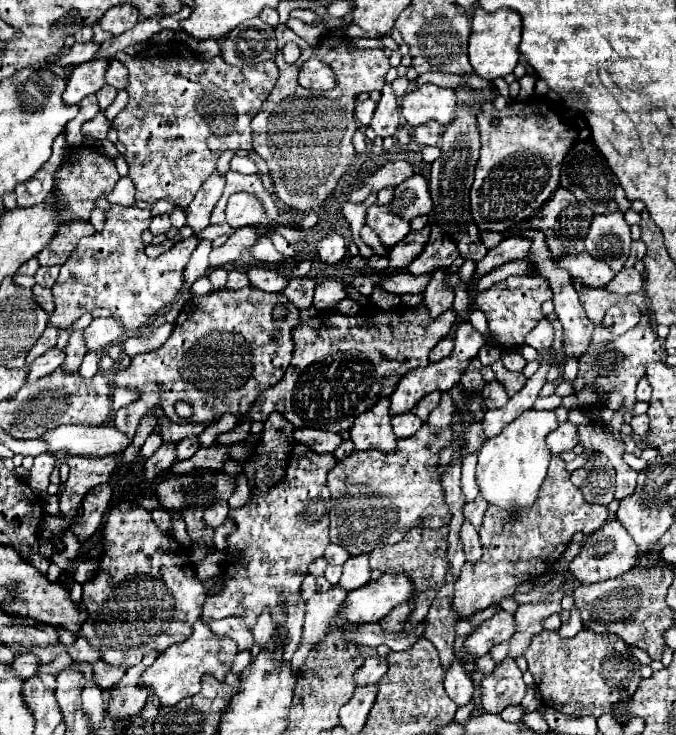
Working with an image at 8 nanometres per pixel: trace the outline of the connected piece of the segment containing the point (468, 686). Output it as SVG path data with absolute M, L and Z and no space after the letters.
M453 660L451 668L445 672L445 690L457 706L467 706L473 698L473 682L463 668L461 660Z

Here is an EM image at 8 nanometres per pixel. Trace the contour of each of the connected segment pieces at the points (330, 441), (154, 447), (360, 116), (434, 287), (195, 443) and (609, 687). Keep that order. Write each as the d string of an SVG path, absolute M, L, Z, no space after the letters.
M297 428L293 436L297 442L309 446L311 450L315 450L319 454L333 452L343 442L343 438L339 434L329 432L329 430L315 430L315 428Z
M155 430L149 435L145 443L140 449L140 454L145 457L151 457L161 446L162 444L162 436L159 432Z
M373 100L357 102L357 106L355 106L355 116L357 116L357 120L359 120L363 126L369 126L369 124L371 124L373 112L375 112L375 102L373 102Z
M437 272L431 278L431 284L427 284L427 288L425 288L423 294L425 294L423 304L429 308L429 314L431 316L439 316L445 310L449 310L451 304L453 304L453 298L455 298L453 288L447 288L441 272Z
M193 436L193 438L185 438L177 444L177 458L191 458L197 450L201 448L201 440L199 436Z
M583 628L573 638L561 638L555 630L543 630L537 634L531 642L531 646L525 650L525 658L529 664L529 672L535 678L535 686L543 698L543 704L547 706L569 706L569 712L573 716L601 716L605 712L611 712L611 708L627 696L635 694L635 688L639 686L641 676L641 662L631 654L629 644L625 644L619 636L613 634L595 634L589 628Z

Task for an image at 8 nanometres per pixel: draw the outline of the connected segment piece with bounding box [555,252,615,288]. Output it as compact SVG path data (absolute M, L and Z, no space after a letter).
M587 252L579 254L579 256L563 256L563 258L555 260L555 264L559 268L565 268L573 280L581 278L583 284L593 286L593 288L603 288L615 278L615 272L607 264L601 264Z

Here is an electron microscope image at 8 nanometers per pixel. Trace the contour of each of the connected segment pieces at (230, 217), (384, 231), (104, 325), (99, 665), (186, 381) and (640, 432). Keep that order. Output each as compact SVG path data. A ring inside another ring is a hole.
M239 192L233 194L229 198L227 204L227 224L231 228L241 228L241 226L265 226L267 230L271 230L271 224L275 220L267 218L265 208L261 204L261 200L255 194L249 192Z
M371 204L367 208L367 224L375 230L381 244L387 248L393 248L399 240L403 240L403 236L407 236L407 232L411 232L409 222L401 216L395 216L391 204Z
M113 316L109 318L95 318L87 328L85 328L85 342L87 350L103 350L111 346L113 342L123 338L123 324L115 320Z
M103 660L95 662L93 668L95 668L93 678L95 678L95 682L97 682L101 688L111 688L111 684L117 684L117 682L123 678L123 672L127 670L127 668L123 668L123 666L111 666L111 664L103 662Z
M247 286L243 290L217 290L205 296L193 296L181 310L175 330L171 334L171 338L165 342L163 348L149 352L149 354L141 354L135 356L131 360L131 364L123 370L115 374L115 386L133 386L141 390L141 400L135 404L129 404L125 408L119 408L115 412L115 428L119 428L121 432L125 432L129 438L135 436L137 424L141 420L141 416L155 406L155 400L161 400L163 394L169 396L169 400L187 400L189 404L193 404L193 414L191 414L191 422L209 422L217 416L221 416L223 412L233 412L233 414L245 414L251 404L255 402L255 398L259 396L259 392L263 392L265 388L277 384L285 370L291 364L291 356L293 356L293 328L299 324L299 308L295 308L295 304L291 304L291 300L287 300L287 296L283 294L269 294L263 292L255 286ZM285 300L289 316L285 320L273 320L271 318L271 310L275 304L281 304Z
M643 414L643 416L633 416L631 420L631 428L637 436L645 436L649 432L649 418Z

